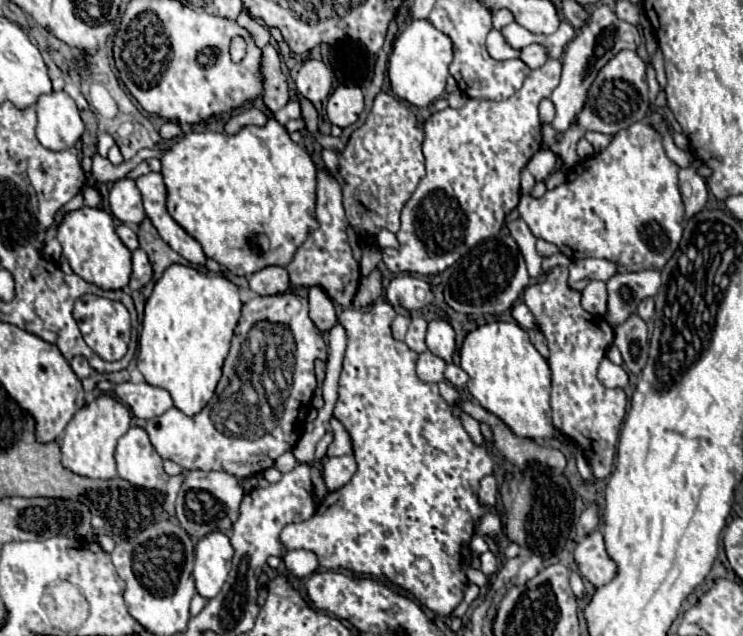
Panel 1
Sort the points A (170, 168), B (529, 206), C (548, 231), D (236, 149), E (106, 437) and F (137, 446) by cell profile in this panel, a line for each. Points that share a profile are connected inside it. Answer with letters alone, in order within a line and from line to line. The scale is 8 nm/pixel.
A D
B C
E
F

